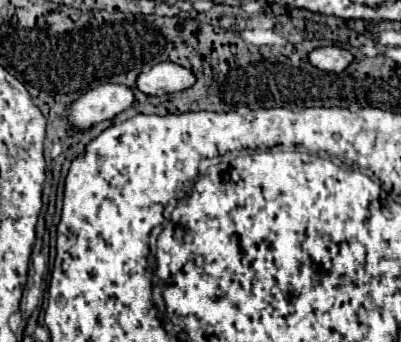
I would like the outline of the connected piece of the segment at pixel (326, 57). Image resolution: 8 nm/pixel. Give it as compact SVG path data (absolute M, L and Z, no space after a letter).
M320 47L308 55L308 61L320 71L344 71L352 61L352 55L340 47Z

